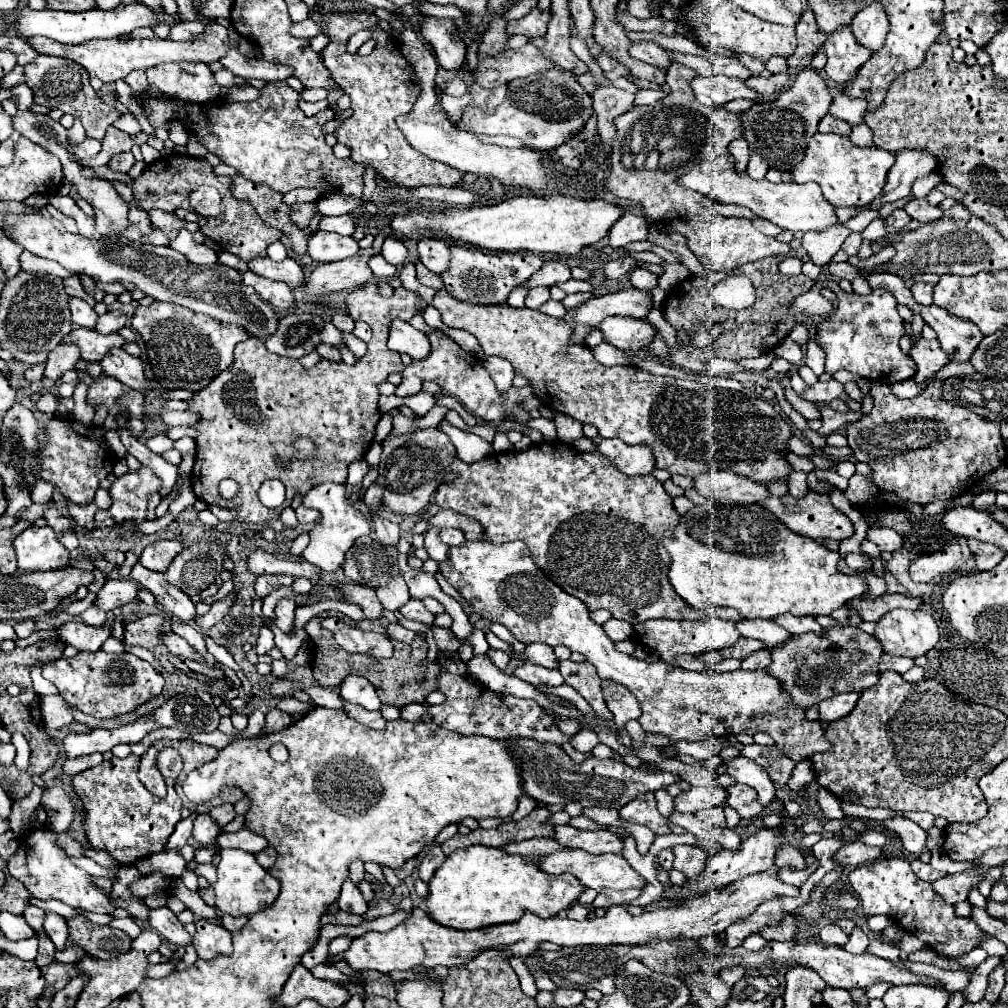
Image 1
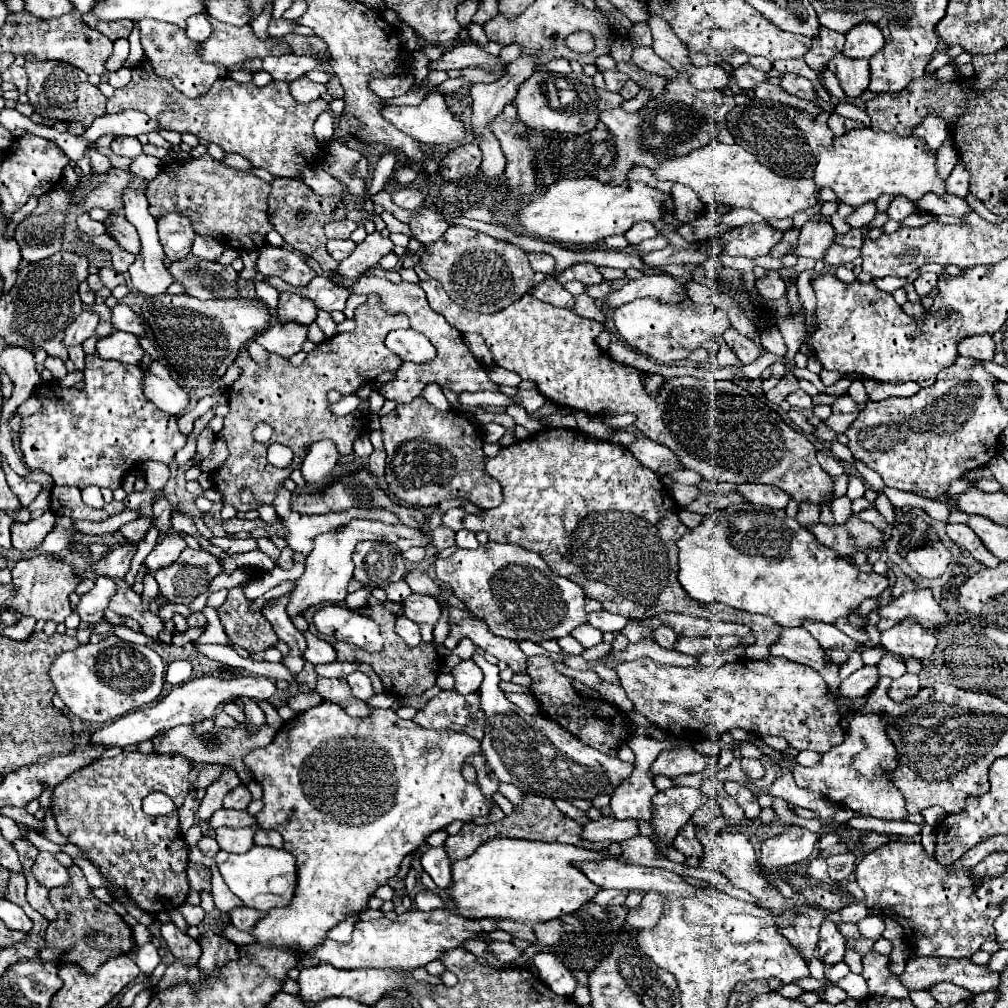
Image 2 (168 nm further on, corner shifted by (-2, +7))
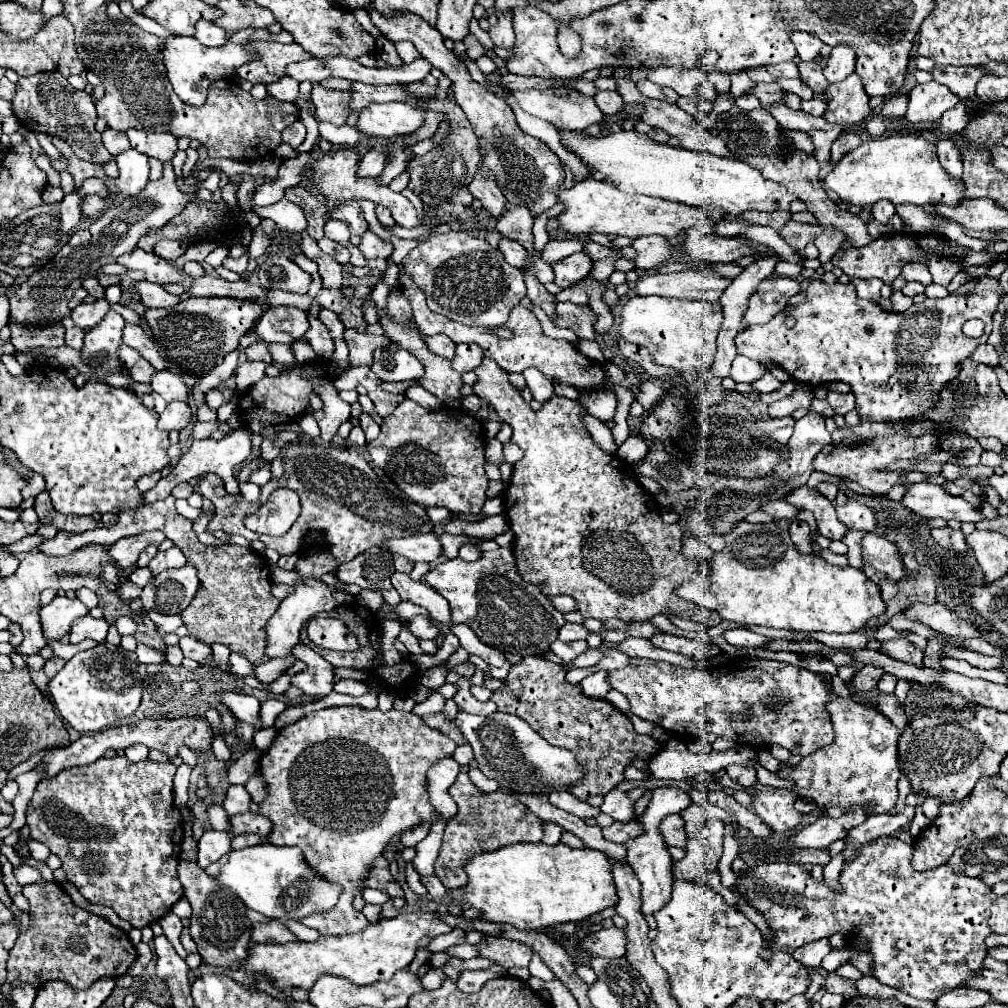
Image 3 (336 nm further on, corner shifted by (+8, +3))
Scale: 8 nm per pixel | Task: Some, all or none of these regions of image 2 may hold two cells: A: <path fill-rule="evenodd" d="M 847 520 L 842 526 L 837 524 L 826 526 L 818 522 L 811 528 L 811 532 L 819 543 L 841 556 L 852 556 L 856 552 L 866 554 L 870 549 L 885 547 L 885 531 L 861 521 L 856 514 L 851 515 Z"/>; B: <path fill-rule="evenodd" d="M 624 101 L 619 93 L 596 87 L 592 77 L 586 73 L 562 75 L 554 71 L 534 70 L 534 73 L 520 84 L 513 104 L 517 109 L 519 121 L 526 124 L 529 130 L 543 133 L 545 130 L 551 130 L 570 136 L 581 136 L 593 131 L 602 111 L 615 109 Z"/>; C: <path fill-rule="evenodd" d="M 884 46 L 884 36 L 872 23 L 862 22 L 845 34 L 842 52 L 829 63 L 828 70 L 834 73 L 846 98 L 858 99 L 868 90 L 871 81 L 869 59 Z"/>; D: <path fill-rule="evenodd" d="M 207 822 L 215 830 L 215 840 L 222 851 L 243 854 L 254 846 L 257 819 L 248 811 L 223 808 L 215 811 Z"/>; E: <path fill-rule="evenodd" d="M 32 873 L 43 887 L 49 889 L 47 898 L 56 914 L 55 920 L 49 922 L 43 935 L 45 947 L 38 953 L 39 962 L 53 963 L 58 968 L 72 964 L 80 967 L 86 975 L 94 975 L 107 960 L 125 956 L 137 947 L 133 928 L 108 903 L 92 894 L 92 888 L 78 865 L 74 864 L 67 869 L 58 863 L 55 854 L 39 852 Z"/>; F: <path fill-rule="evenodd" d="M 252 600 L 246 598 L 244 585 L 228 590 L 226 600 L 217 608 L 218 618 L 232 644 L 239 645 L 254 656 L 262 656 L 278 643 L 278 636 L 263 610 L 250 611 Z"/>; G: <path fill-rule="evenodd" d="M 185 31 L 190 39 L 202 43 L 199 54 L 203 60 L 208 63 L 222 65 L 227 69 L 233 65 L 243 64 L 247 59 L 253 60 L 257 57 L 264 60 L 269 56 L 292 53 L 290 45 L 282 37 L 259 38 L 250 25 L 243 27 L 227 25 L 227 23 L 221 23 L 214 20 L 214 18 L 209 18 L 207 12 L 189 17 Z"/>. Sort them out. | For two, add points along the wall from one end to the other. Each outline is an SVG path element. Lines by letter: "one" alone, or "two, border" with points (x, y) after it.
A: one
B: one
C: two, border (841, 53), (848, 58), (866, 58), (868, 60)
D: two, border (255, 827), (232, 828), (230, 826), (219, 826), (214, 829)
E: two, border (68, 869), (68, 880), (64, 884), (54, 886), (49, 890)
F: one
G: two, border (209, 18), (212, 23), (212, 32), (202, 43)

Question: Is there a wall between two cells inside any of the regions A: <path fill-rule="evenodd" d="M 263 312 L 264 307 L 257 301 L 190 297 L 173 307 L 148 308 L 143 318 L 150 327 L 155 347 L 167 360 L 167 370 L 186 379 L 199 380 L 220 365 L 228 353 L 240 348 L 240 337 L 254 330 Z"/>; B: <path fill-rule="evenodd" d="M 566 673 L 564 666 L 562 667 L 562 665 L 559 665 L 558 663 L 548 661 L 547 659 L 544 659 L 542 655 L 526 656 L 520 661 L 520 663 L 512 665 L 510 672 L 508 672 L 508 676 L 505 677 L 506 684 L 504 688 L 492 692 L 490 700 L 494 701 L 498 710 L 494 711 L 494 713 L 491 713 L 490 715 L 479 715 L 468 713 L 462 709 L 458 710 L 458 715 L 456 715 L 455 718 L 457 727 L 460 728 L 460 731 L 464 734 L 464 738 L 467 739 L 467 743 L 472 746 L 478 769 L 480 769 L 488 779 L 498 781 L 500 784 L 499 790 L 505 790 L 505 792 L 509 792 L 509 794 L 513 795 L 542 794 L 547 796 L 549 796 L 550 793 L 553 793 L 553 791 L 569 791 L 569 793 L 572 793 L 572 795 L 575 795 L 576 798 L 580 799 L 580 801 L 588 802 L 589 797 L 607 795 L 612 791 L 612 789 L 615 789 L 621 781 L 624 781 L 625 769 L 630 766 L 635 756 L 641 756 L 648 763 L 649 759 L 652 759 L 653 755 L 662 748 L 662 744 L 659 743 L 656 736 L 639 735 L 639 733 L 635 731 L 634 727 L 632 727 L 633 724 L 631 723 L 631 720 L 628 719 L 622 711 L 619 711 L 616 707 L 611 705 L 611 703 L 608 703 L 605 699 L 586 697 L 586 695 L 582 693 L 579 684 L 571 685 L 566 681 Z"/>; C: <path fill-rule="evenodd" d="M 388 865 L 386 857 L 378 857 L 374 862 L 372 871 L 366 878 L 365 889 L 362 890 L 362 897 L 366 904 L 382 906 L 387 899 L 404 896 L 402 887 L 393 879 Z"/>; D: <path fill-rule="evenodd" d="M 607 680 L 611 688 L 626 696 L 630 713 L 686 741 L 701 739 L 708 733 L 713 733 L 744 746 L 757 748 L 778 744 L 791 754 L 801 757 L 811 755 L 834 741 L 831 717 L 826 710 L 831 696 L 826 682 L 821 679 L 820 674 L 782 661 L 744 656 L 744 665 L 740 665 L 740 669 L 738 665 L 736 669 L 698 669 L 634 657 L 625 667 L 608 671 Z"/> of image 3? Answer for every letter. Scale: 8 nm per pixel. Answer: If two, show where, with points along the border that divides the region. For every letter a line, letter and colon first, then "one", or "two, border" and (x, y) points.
A: one
B: two, border (496, 710), (519, 716), (550, 743), (567, 748), (575, 756), (584, 774), (569, 790)
C: two, border (365, 887), (384, 891), (390, 898)
D: one

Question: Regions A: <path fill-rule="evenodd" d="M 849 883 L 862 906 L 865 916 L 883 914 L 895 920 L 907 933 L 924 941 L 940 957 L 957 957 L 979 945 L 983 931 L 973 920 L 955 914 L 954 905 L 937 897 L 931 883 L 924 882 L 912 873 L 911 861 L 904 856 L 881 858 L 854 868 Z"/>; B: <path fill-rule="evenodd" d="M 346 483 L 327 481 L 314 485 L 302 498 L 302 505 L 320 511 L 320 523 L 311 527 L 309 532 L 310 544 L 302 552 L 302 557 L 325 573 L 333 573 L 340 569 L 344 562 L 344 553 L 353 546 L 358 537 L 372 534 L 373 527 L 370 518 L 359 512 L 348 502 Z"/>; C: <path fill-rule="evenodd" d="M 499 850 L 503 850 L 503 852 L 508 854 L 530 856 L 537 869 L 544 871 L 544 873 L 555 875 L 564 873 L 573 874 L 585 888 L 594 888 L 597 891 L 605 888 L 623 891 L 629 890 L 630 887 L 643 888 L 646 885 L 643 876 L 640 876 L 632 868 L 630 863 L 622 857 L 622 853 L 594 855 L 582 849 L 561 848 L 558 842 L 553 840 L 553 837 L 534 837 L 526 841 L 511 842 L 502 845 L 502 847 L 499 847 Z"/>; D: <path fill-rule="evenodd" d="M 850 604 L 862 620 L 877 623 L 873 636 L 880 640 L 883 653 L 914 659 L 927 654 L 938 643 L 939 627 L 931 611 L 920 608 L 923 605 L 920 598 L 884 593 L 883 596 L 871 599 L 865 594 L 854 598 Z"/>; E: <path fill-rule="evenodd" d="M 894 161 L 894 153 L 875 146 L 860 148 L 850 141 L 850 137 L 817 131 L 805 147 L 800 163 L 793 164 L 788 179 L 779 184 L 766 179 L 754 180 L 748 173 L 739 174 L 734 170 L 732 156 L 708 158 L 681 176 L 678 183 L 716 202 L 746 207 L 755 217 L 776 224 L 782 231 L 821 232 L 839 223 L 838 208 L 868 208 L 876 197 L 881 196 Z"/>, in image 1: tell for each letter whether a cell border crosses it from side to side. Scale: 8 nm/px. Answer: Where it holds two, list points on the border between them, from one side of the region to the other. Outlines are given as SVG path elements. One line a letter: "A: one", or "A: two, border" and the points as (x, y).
A: one
B: one
C: two, border (561, 848), (535, 854), (532, 857)
D: two, border (919, 608), (890, 609), (877, 623)
E: two, border (787, 179), (799, 183), (813, 181), (820, 188), (820, 193), (836, 209)

